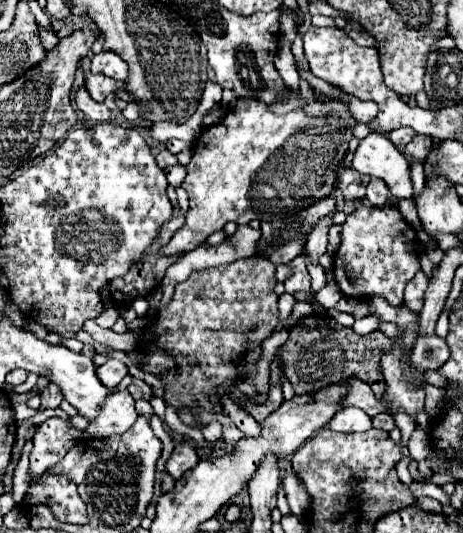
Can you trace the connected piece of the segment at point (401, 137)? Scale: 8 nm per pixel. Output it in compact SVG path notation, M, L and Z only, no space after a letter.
M397 128L393 132L389 132L389 140L395 146L405 146L411 142L411 138L415 138L415 130L413 128Z

